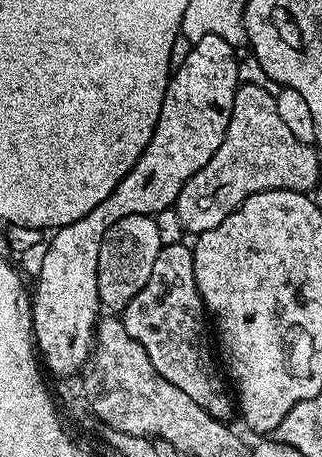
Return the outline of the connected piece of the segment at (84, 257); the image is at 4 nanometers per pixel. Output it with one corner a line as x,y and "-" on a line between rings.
209,34
193,43
184,64
171,73
160,120
156,120
152,140
148,140
148,148
144,148
140,160
136,160
128,176
116,184
108,200
96,204
88,216
80,216
80,220
60,226
49,235
40,272
33,283
34,290
32,286
34,344
41,365
47,371
50,369
66,378
69,374
77,375
89,363
100,317
96,272
100,244
108,228
112,228
116,220
124,220
124,216
155,216
173,207
184,184
216,156
216,148
220,148
228,132
234,93
240,85
239,59
234,58
234,54
235,47
230,46
228,40
220,40
220,36

